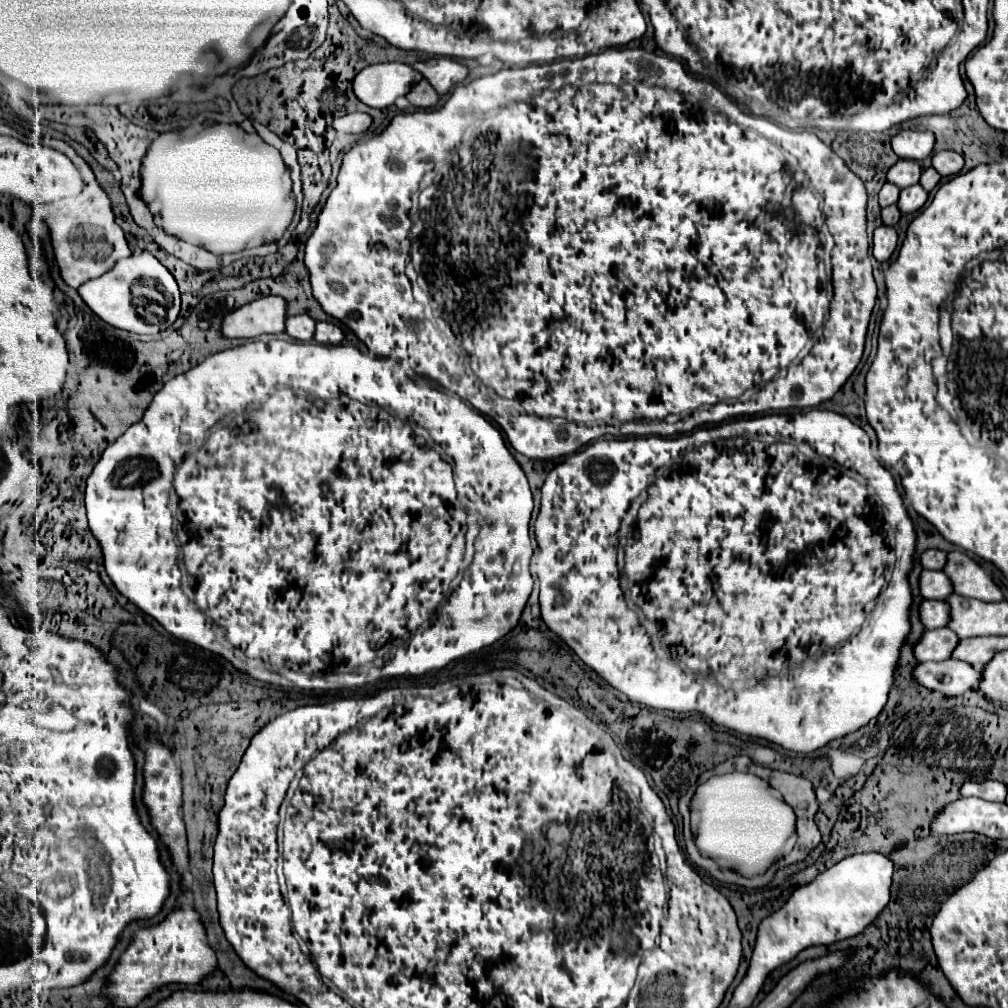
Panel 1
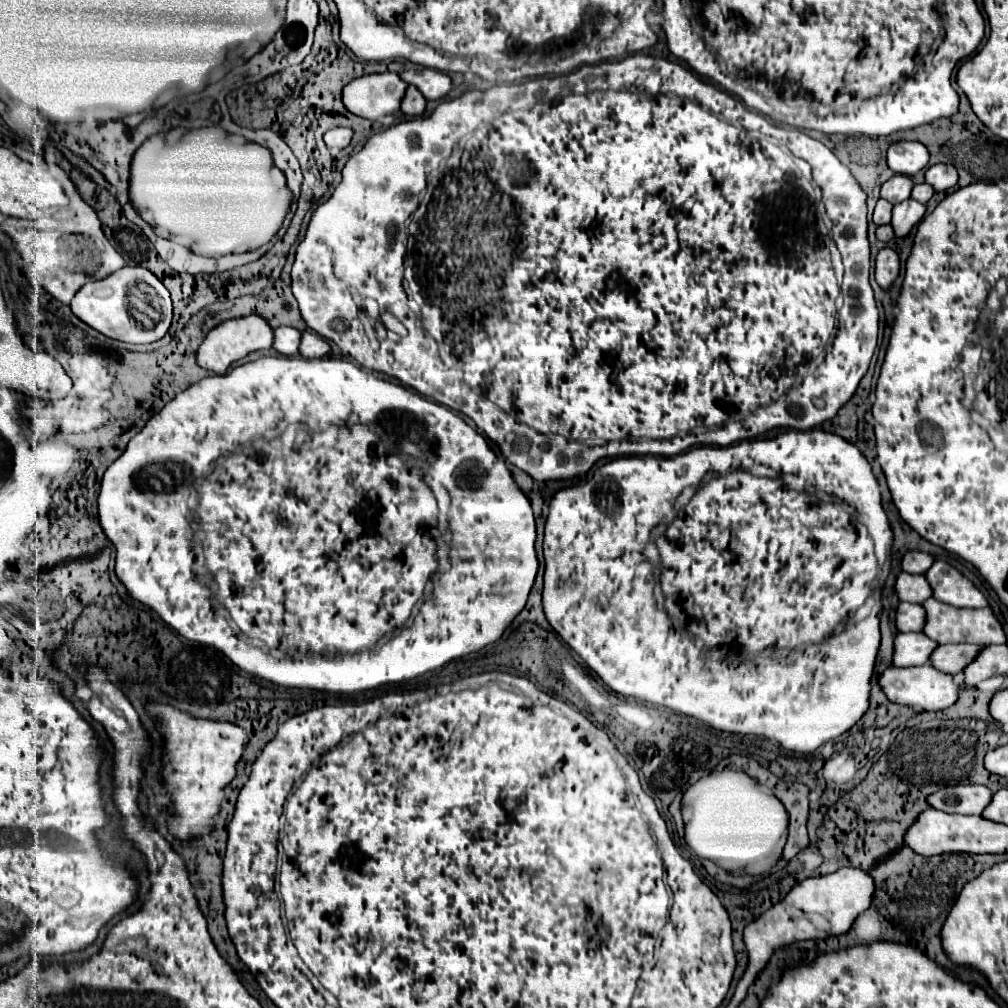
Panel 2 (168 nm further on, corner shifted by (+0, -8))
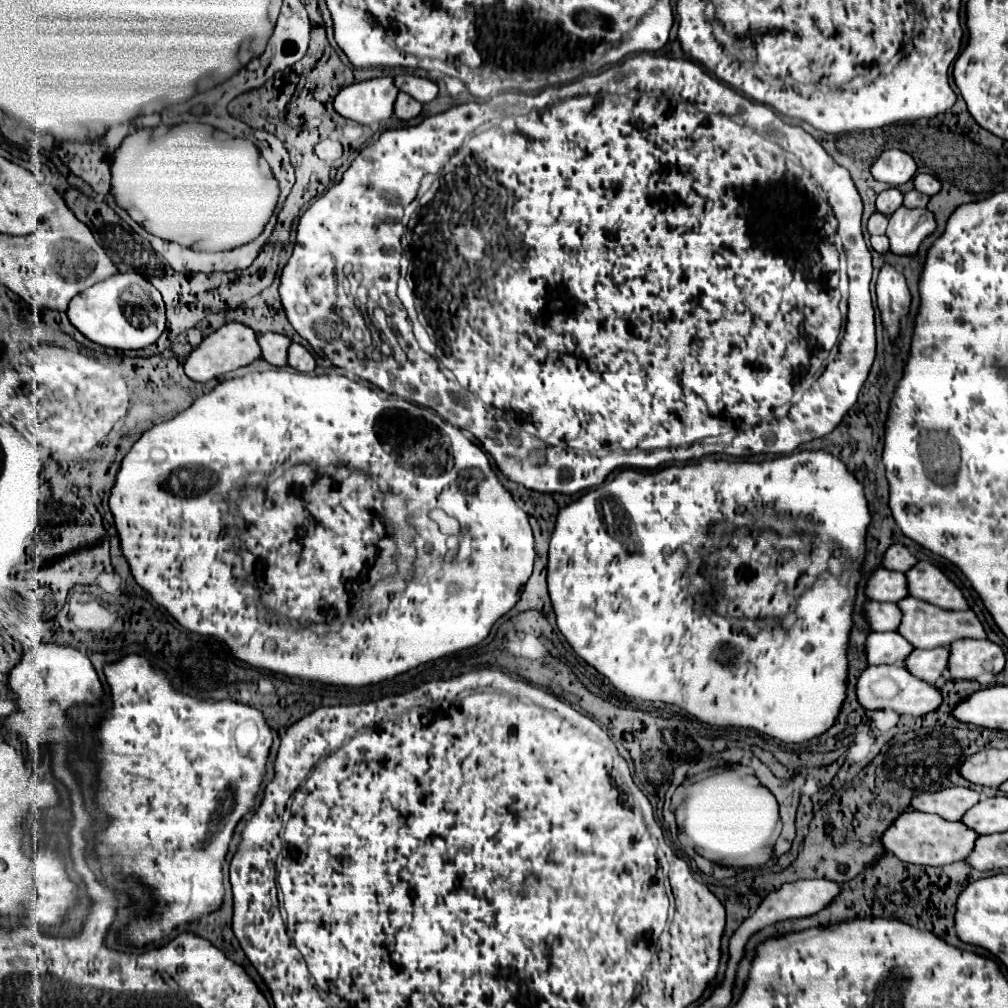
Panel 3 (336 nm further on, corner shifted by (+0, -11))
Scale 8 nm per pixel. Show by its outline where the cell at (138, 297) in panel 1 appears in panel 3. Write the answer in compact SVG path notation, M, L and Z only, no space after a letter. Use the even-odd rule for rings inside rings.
M116 273L76 295L66 311L70 323L90 341L114 349L144 349L164 333L166 307L160 291L140 273Z

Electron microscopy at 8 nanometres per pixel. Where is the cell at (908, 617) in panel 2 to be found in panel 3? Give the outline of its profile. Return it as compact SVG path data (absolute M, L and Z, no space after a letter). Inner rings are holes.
M868 601L864 605L866 617L874 631L898 631L900 627L900 607L896 603Z

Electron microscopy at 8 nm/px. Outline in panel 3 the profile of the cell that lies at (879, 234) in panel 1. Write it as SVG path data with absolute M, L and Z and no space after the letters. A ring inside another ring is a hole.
M884 265L880 269L880 275L876 279L876 297L886 333L894 341L900 331L900 317L906 315L910 307L910 291L906 287L904 275L892 265Z

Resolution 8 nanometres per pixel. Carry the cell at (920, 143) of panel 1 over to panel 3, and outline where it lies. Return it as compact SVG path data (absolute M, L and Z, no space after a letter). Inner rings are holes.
M902 149L884 151L876 163L870 167L876 181L884 181L890 185L902 185L916 175L916 161L910 153Z

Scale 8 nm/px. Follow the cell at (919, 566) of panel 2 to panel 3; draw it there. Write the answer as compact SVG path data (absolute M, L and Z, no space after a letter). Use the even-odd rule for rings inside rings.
M896 543L896 545L892 545L892 547L886 551L884 567L886 567L886 569L892 569L892 571L906 573L908 567L914 567L916 561L918 561L918 559L906 549L906 545Z

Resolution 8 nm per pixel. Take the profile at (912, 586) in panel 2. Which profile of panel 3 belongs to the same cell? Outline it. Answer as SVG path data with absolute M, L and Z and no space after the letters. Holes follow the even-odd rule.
M878 569L868 581L866 595L880 603L898 603L900 599L906 599L910 595L908 579L904 573Z

